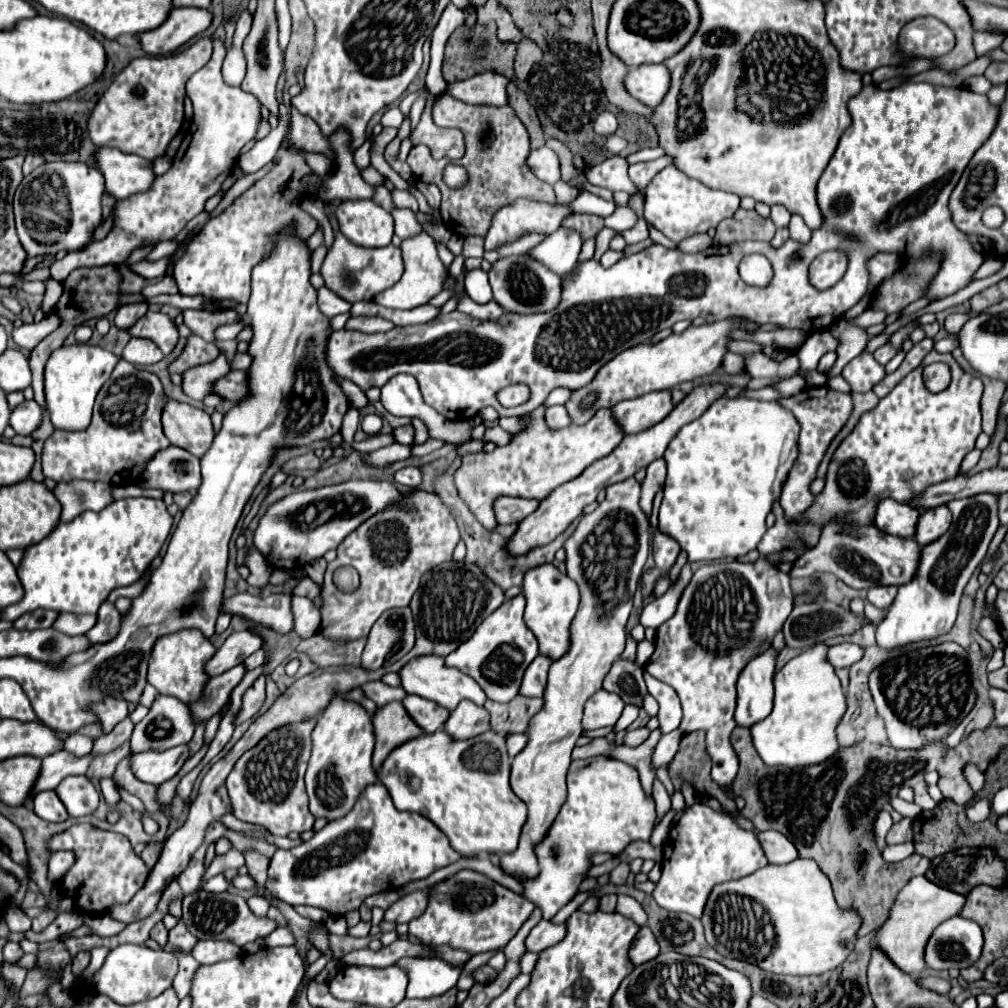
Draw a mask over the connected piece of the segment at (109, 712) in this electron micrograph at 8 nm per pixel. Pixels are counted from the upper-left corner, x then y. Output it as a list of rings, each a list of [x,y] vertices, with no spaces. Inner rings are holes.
[[[104,699],[104,703],[96,707],[96,713],[100,715],[100,723],[106,733],[106,731],[112,731],[116,723],[128,717],[128,703],[124,703],[122,699]]]

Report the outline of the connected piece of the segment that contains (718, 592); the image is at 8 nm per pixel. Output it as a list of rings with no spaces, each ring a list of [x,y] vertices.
[[[760,557],[756,563],[740,563],[736,559],[718,561],[704,565],[694,573],[692,581],[680,597],[674,617],[662,623],[656,631],[656,649],[646,663],[646,669],[652,677],[676,689],[684,709],[684,717],[678,729],[682,732],[683,729],[706,731],[706,753],[712,759],[712,779],[716,779],[720,785],[728,785],[738,771],[738,755],[730,743],[730,735],[736,729],[734,709],[738,675],[748,661],[772,645],[772,639],[782,629],[794,607],[792,599],[794,595],[790,589],[788,573],[778,573],[772,563],[764,561],[764,557]]]

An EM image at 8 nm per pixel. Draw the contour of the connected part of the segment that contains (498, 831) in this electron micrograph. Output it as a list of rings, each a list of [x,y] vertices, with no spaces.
[[[442,729],[422,735],[420,739],[412,739],[404,743],[404,747],[392,751],[382,765],[378,779],[390,791],[396,809],[414,811],[428,817],[450,839],[450,847],[464,859],[480,857],[484,853],[504,855],[514,851],[518,845],[518,835],[528,813],[522,799],[516,797],[510,787],[510,755],[506,751],[504,735],[500,733],[486,731],[484,735],[466,741],[454,741]]]

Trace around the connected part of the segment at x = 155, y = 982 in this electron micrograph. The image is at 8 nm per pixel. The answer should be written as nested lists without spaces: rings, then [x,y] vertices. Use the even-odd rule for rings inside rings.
[[[120,945],[108,953],[104,965],[96,971],[94,989],[120,1005],[134,1005],[166,991],[172,985],[176,973],[178,961],[164,949],[152,951],[146,945]]]

